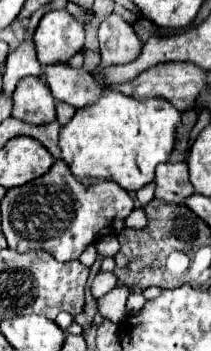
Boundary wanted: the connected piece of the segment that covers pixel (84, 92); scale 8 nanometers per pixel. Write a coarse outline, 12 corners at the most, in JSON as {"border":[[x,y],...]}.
{"border":[[68,64],[44,66],[54,98],[84,108],[102,96],[92,74]]}

